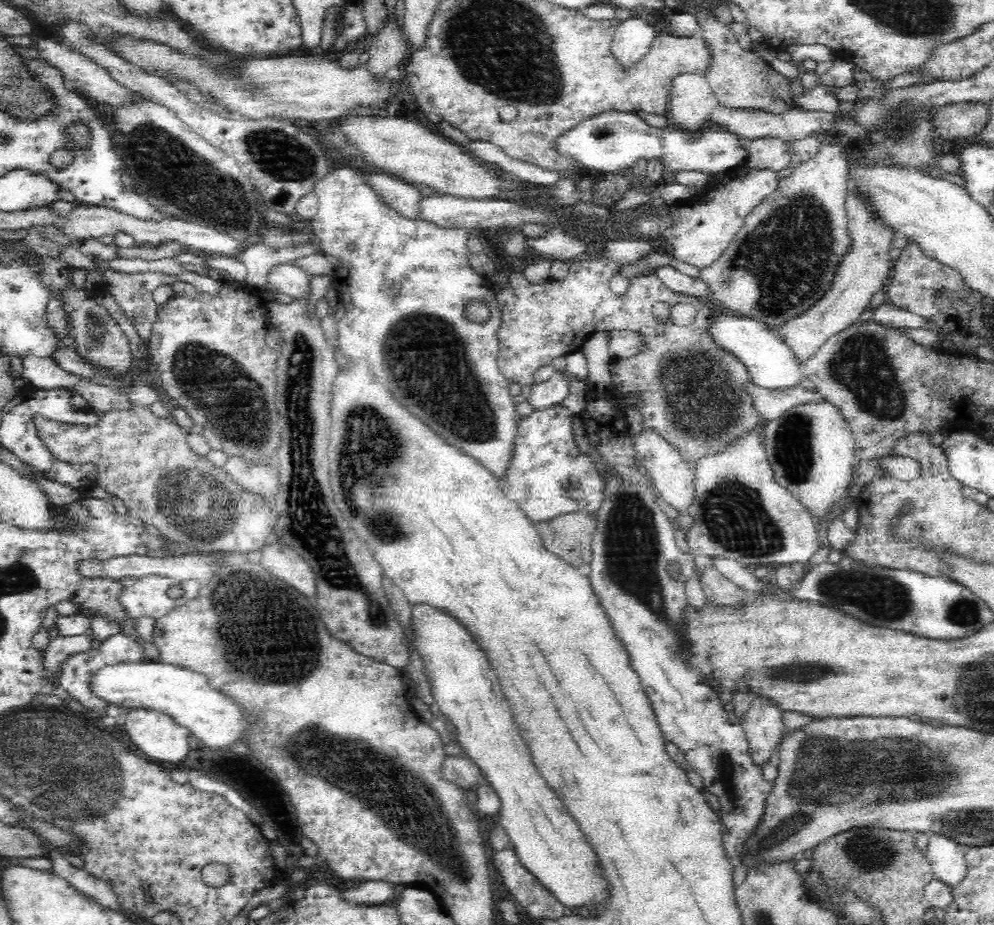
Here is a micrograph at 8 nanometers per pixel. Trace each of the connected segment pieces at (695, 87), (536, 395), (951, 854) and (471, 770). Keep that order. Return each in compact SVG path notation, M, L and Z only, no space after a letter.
M678 72L672 78L667 113L672 124L699 130L707 125L706 116L718 105L703 74Z
M556 371L548 380L531 386L528 401L535 410L561 405L570 394L570 384L566 371Z
M932 836L927 846L926 859L931 864L934 879L951 891L966 878L967 862L960 846L944 836Z
M464 755L447 756L442 770L445 779L462 790L478 787L486 780L482 769L472 759Z

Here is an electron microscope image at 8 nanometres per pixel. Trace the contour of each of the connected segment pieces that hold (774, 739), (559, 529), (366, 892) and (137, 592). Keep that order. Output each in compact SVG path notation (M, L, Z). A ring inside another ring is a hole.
M756 697L748 712L739 717L747 736L750 759L760 768L769 762L780 738L789 732L781 721L781 712L770 701Z
M585 512L564 516L535 524L542 546L566 565L578 570L591 564L592 539L597 529L596 519Z
M374 881L364 882L354 890L344 890L344 892L340 892L339 898L344 903L356 906L374 906L388 903L397 897L394 896L394 886L386 882Z
M162 580L136 582L125 588L121 601L127 608L130 617L138 620L146 616L156 620L188 600L196 598L200 592L200 587L196 590L186 590L186 598L178 598L178 600L168 598L168 590L170 590L170 584L162 582Z

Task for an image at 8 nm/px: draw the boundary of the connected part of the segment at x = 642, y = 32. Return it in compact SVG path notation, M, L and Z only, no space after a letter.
M640 17L622 21L610 42L612 59L627 73L647 55L655 37L654 29Z

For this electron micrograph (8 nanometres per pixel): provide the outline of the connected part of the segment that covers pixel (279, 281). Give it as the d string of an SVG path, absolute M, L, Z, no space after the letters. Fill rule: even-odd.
M291 263L276 265L269 276L269 286L286 293L292 301L309 301L312 298L312 276Z

